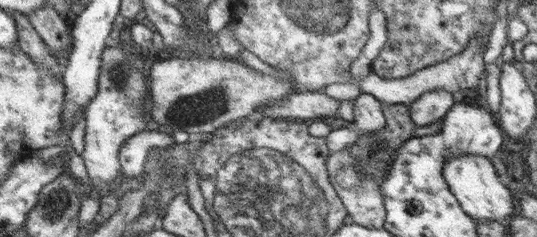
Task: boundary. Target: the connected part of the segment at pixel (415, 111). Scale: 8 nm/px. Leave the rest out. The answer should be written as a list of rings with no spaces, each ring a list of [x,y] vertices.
[[[437,89],[423,94],[414,102],[409,104],[409,115],[411,121],[418,127],[431,125],[438,119],[444,119],[451,106],[458,100],[458,96],[445,89]]]

